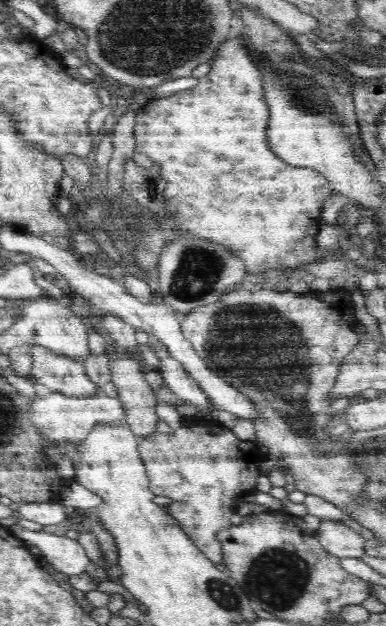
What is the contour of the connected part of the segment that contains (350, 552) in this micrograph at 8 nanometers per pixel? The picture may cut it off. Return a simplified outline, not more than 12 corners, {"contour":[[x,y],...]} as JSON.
{"contour":[[321,520],[315,535],[339,559],[366,555],[365,538],[342,522]]}

